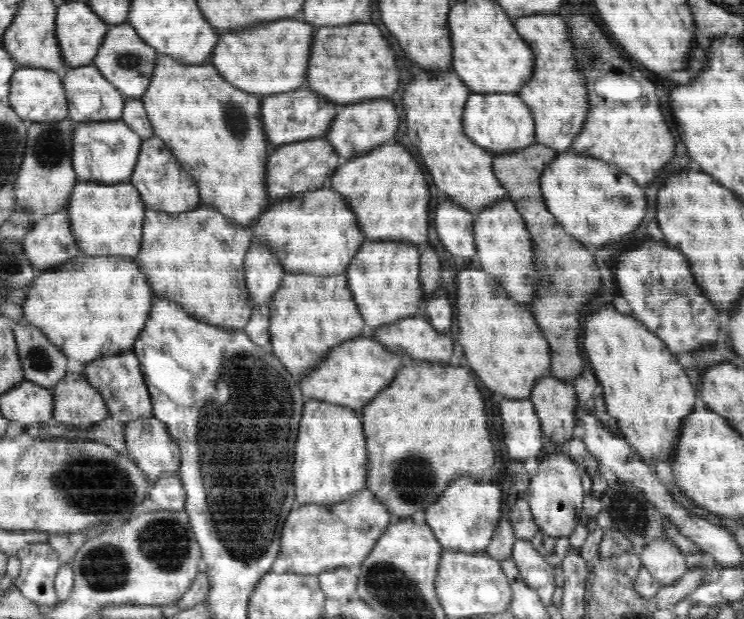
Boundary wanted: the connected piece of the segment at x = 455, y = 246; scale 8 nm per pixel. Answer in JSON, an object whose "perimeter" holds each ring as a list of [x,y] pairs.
{"perimeter":[[[450,200],[437,206],[434,226],[444,249],[452,254],[459,267],[475,263],[476,216]]]}

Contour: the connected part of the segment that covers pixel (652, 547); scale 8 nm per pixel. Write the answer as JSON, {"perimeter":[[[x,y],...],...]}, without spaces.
{"perimeter":[[[666,537],[646,544],[639,556],[642,566],[649,570],[662,587],[670,587],[688,571],[686,555]]]}

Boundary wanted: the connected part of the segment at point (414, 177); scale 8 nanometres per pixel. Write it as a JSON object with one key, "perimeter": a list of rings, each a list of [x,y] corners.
{"perimeter":[[[390,142],[348,159],[336,170],[328,186],[350,202],[366,240],[404,241],[426,247],[430,230],[430,190],[426,172],[422,172],[422,164],[400,143]]]}

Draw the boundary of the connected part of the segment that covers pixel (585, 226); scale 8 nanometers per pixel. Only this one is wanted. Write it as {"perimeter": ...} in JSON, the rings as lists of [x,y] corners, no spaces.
{"perimeter":[[[572,148],[559,153],[559,158],[555,159],[555,162],[551,163],[543,173],[541,185],[543,200],[547,204],[548,211],[555,216],[556,221],[562,225],[567,234],[574,236],[576,240],[592,250],[610,245],[610,242],[620,240],[622,236],[634,232],[646,218],[648,200],[644,187],[639,186],[617,165],[580,156]]]}

